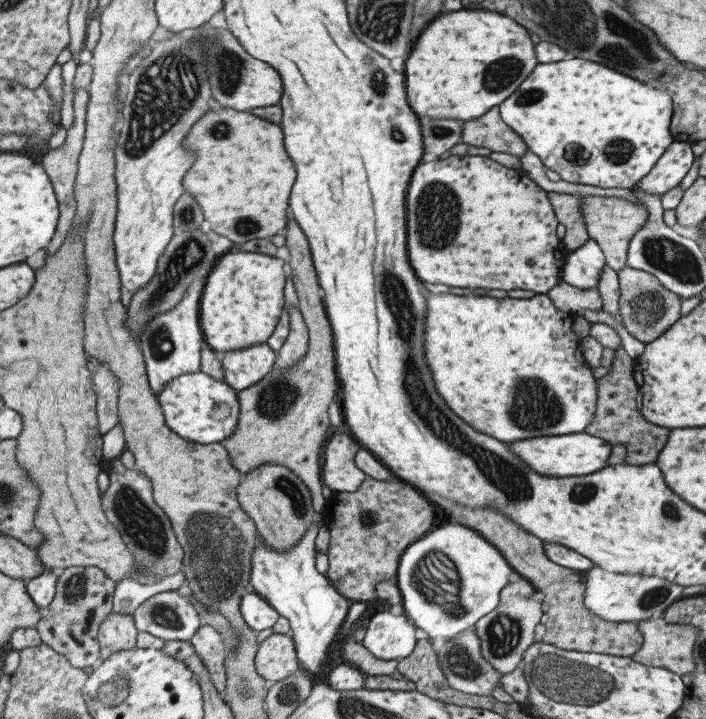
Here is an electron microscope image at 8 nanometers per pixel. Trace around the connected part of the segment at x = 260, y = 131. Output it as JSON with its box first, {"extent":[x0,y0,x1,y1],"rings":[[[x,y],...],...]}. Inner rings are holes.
{"extent":[182,109,296,245],"rings":[[[234,109],[210,110],[204,114],[188,132],[184,140],[185,148],[196,150],[196,162],[186,172],[182,186],[200,204],[204,218],[212,224],[212,230],[230,238],[238,245],[259,238],[269,238],[284,233],[289,213],[290,188],[296,178],[294,164],[290,162],[284,140],[283,130],[277,123],[253,115],[247,111]]]}

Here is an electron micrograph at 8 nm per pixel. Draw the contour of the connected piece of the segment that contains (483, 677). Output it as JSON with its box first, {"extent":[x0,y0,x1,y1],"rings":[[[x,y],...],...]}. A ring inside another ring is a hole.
{"extent":[437,628,502,696],"rings":[[[474,628],[462,630],[452,639],[445,641],[444,646],[437,653],[437,657],[448,684],[454,690],[466,694],[488,696],[491,695],[493,688],[500,684],[502,674],[494,670],[494,667],[482,656],[480,637]]]}

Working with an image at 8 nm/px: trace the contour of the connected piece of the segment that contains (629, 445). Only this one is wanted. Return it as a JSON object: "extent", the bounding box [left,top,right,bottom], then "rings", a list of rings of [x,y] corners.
{"extent":[583,346,668,465],"rings":[[[620,346],[616,351],[611,364],[612,370],[608,375],[597,380],[597,405],[590,424],[583,431],[594,437],[610,443],[611,446],[622,444],[626,447],[625,464],[640,465],[644,463],[656,463],[660,450],[668,441],[666,428],[660,428],[656,424],[648,422],[638,411],[638,385],[633,378],[635,361]]]}

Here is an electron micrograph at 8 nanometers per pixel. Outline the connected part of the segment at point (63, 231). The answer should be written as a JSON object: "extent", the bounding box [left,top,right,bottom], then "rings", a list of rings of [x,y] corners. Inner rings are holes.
{"extent":[40,87,89,255],"rings":[[[87,87],[76,88],[74,100],[74,122],[72,126],[67,130],[67,135],[62,146],[55,149],[50,149],[46,152],[40,163],[46,174],[50,177],[53,184],[54,192],[58,196],[58,204],[60,204],[60,220],[58,220],[58,228],[56,228],[56,234],[52,238],[52,242],[47,246],[47,255],[57,253],[57,250],[61,248],[66,235],[72,224],[75,222],[74,218],[77,216],[77,200],[75,197],[75,184],[78,174],[79,156],[85,139],[85,118],[87,115],[87,105],[89,102],[89,91]]]}

